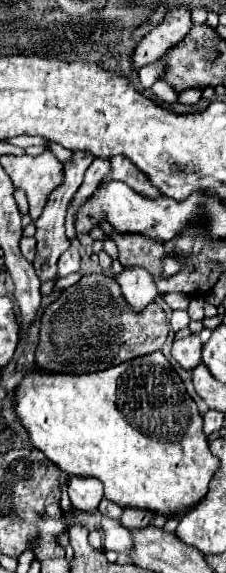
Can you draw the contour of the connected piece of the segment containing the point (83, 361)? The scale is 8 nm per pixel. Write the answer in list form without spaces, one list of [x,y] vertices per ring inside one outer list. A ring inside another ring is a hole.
[[[86,275],[84,283],[78,283],[78,287],[64,289],[60,297],[44,309],[40,317],[40,343],[36,349],[36,365],[46,371],[64,371],[64,373],[102,371],[120,365],[124,361],[130,361],[134,357],[162,349],[168,331],[170,329],[166,323],[166,313],[158,303],[150,303],[144,311],[134,313],[132,307],[122,299],[122,291],[112,277],[100,275],[98,281],[94,281],[90,275]]]

